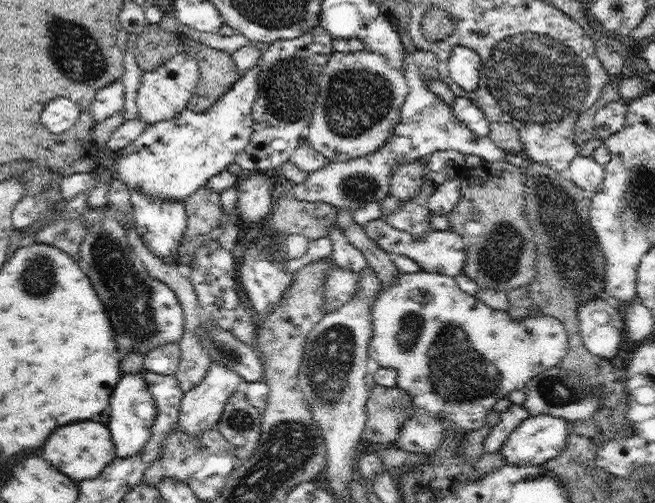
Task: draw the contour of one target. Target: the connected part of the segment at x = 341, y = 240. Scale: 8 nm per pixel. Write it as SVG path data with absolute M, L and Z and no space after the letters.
M334 224L330 228L328 237L332 239L332 253L328 258L339 268L356 273L360 273L367 268L367 259L364 254L348 240L346 232L342 232L342 228L338 224Z

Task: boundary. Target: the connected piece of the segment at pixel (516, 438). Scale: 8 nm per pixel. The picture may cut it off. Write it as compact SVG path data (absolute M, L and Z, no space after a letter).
M550 414L530 416L516 427L500 449L505 464L544 464L556 458L566 445L570 420Z

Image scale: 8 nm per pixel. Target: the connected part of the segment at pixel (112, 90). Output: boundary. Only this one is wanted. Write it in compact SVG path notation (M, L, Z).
M122 78L116 79L108 86L101 88L90 104L90 113L94 115L94 122L102 122L106 118L124 109L124 84Z

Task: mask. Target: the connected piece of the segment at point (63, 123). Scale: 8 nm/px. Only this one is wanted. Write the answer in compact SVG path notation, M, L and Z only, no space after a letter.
M54 98L42 112L42 124L54 134L62 134L78 121L79 113L82 112L76 102L68 98Z

